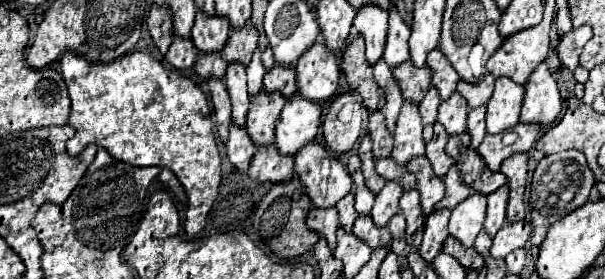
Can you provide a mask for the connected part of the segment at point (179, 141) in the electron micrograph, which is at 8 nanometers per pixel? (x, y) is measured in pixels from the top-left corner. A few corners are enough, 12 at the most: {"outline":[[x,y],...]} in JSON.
{"outline":[[149,53],[61,75],[71,157],[169,167],[205,225],[221,157],[201,87]]}

